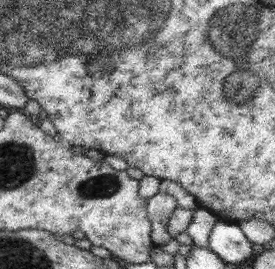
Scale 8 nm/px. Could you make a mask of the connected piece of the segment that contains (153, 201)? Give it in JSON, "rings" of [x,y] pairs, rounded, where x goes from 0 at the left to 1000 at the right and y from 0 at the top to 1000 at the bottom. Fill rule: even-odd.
{"rings":[[[578,710],[535,743],[535,796],[549,822],[549,885],[575,914],[604,911],[625,881],[607,836],[625,788],[647,773],[640,743],[596,710]]]}

